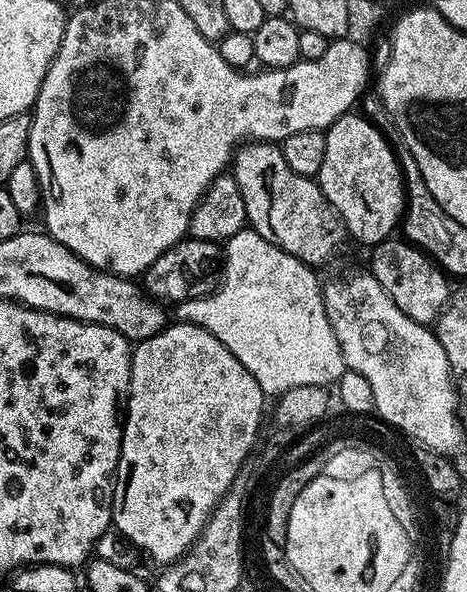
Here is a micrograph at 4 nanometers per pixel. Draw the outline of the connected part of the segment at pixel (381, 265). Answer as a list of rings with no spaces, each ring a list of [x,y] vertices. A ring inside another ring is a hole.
[[[388,238],[380,244],[374,245],[369,271],[371,275],[381,282],[381,286],[397,302],[397,306],[409,318],[413,318],[419,324],[428,326],[438,321],[440,312],[447,307],[449,299],[448,277],[442,268],[436,266],[431,257],[420,252],[413,244],[408,244],[406,239]]]

